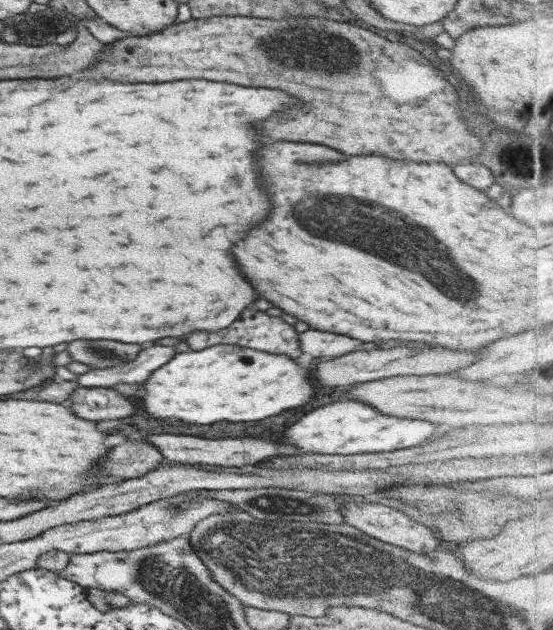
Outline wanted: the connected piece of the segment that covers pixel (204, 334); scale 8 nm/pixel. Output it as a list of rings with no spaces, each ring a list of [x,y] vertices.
[[[244,309],[228,327],[220,329],[220,331],[192,331],[186,337],[186,345],[190,351],[198,351],[210,345],[218,345],[218,343],[232,343],[232,345],[240,345],[240,347],[248,347],[248,349],[256,349],[256,351],[266,351],[266,353],[284,353],[290,357],[298,357],[298,341],[296,341],[296,333],[290,325],[282,323],[276,317],[268,317],[262,311],[256,309]]]

